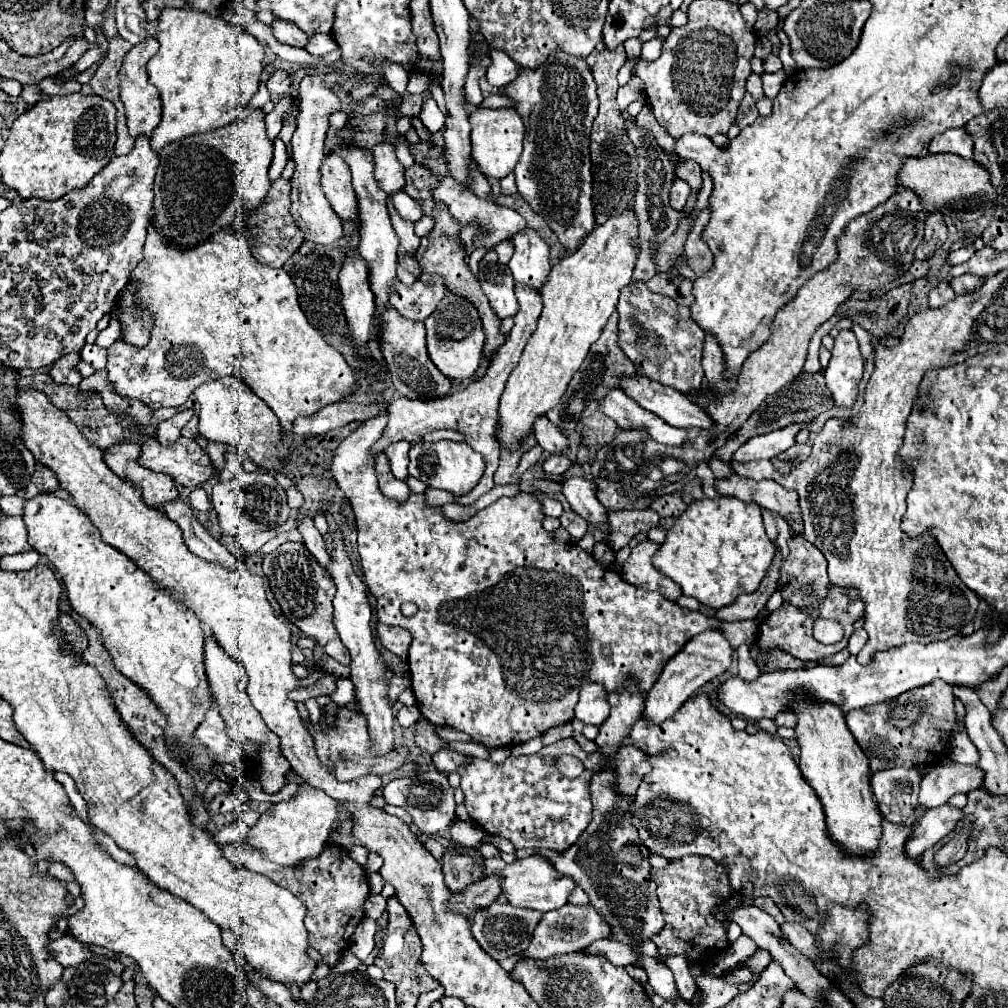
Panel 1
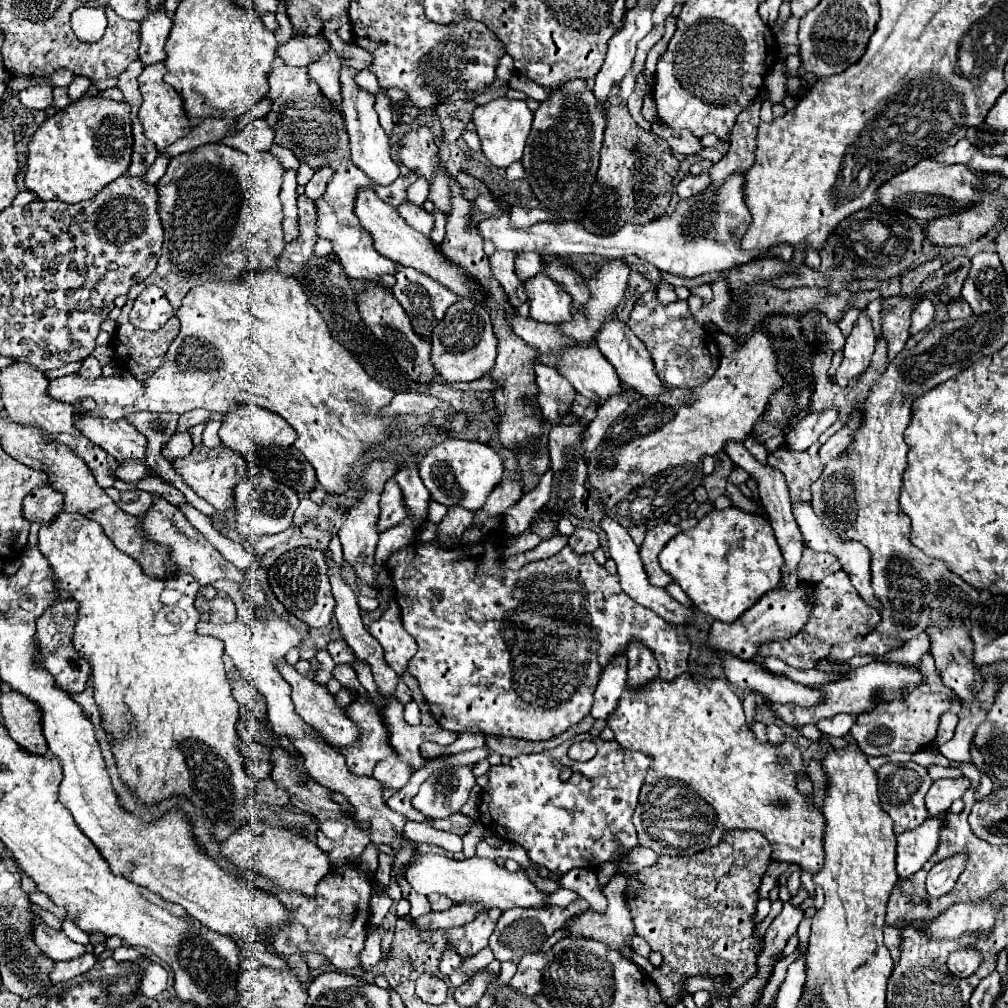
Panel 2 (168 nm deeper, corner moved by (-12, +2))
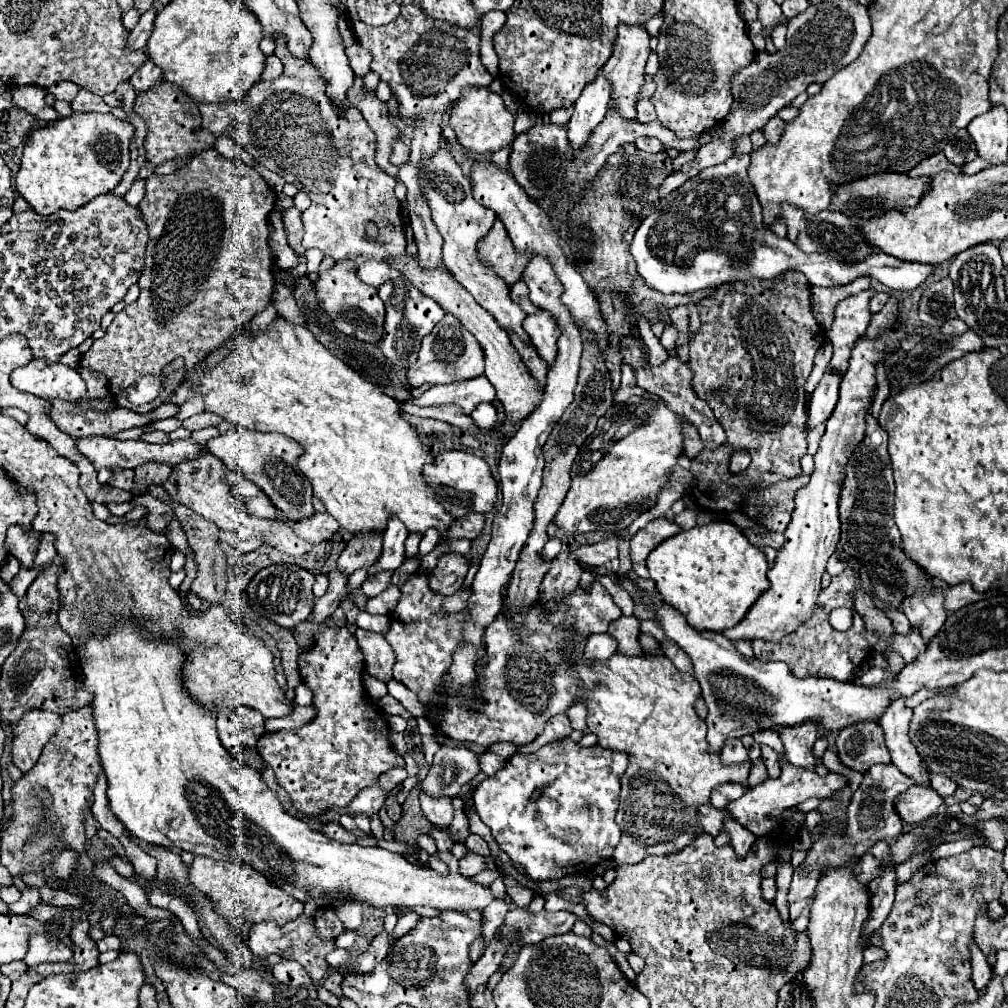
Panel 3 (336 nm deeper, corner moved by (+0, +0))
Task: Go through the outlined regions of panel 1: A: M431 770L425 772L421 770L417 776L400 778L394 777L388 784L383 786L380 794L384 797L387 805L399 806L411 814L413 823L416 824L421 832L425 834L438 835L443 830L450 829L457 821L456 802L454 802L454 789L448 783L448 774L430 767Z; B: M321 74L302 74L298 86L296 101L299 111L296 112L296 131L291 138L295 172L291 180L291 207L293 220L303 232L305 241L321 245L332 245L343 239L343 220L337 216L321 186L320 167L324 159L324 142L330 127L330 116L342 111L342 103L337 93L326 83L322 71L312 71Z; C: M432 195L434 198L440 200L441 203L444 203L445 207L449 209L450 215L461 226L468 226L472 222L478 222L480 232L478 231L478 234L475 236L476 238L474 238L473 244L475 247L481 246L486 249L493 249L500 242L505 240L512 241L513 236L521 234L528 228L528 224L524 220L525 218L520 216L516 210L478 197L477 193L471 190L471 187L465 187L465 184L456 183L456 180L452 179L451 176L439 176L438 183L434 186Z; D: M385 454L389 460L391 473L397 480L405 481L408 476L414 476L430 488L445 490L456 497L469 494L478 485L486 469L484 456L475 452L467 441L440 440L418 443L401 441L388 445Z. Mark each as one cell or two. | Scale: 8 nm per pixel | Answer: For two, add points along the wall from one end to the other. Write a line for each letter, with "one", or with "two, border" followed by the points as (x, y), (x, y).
A: one
B: one
C: one
D: two, border (411, 443), (408, 450), (409, 461), (407, 465), (409, 475)

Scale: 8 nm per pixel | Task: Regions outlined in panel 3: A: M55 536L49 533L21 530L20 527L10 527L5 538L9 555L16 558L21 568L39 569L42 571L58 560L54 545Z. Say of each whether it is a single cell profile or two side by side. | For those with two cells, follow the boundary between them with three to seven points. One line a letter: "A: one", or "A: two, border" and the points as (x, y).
A: two, border (43, 534), (38, 541), (33, 561), (34, 567)

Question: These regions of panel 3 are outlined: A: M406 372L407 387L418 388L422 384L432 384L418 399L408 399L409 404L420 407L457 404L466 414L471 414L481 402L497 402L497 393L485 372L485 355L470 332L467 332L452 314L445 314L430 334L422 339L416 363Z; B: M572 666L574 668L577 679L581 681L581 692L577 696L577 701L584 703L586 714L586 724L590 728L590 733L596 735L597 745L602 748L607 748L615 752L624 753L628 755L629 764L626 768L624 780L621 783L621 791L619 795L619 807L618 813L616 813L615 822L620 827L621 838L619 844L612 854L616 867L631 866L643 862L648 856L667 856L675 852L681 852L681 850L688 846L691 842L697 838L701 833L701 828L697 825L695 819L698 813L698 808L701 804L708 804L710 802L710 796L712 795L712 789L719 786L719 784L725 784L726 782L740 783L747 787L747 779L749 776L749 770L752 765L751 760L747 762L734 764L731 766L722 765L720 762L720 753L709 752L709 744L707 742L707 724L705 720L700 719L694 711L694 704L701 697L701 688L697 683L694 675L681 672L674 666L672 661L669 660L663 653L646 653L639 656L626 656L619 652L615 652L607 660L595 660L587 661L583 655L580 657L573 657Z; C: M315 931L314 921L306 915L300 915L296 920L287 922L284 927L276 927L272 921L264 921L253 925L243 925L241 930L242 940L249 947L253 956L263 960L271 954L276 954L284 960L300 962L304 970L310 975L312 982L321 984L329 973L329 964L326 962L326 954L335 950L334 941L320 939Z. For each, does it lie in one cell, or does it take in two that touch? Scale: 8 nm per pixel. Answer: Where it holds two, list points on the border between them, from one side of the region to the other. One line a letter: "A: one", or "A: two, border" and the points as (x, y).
A: two, border (483, 375), (476, 375), (452, 383), (432, 385)
B: one
C: one

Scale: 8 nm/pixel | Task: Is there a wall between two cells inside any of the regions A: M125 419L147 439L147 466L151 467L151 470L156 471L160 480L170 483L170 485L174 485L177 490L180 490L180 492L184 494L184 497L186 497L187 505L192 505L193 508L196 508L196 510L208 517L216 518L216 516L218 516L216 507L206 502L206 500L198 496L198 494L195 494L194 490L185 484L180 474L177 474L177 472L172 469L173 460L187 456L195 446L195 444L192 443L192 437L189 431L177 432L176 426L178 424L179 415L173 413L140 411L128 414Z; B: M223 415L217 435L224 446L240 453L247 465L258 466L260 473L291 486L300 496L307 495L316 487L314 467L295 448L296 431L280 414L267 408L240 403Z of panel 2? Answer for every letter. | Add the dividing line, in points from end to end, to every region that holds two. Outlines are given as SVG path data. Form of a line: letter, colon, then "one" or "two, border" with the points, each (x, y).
A: two, border (176, 430), (163, 444), (161, 450), (161, 453), (171, 463)
B: one

